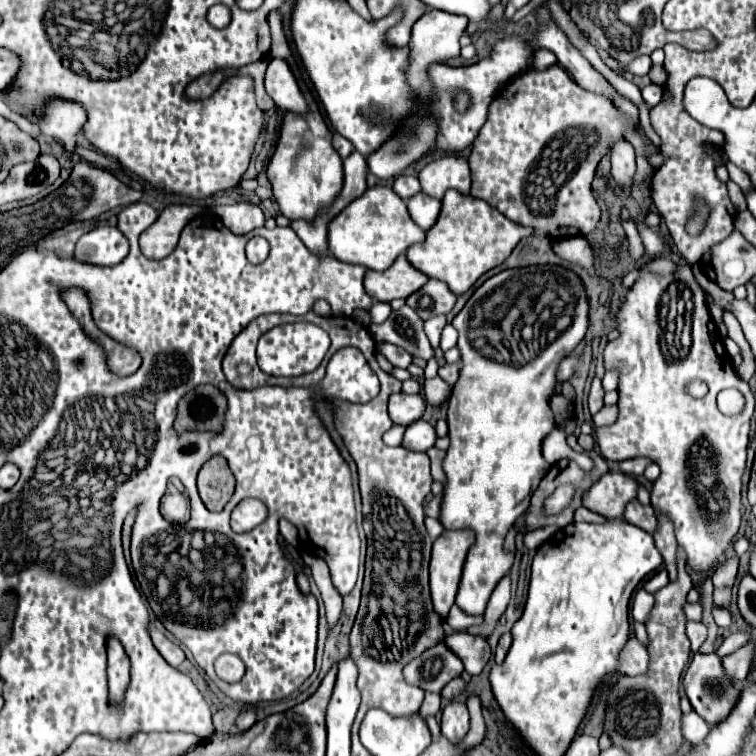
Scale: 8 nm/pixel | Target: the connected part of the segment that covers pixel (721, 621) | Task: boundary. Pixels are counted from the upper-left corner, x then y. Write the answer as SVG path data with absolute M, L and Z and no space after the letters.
M714 608L714 620L724 630L730 630L730 626L732 626L732 614L724 608Z

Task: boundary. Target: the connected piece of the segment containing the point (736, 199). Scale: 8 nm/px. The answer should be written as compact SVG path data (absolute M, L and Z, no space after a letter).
M729 180L727 182L727 188L729 192L729 197L731 202L735 207L737 207L738 211L744 211L747 209L747 203L745 200L745 196L742 193L740 187L733 181Z

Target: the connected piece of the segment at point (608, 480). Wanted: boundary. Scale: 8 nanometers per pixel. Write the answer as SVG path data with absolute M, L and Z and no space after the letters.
M608 472L584 494L582 500L586 508L604 518L622 518L626 506L636 500L636 494L636 478L622 472Z

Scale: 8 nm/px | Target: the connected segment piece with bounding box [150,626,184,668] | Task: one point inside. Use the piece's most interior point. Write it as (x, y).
(173, 654)

